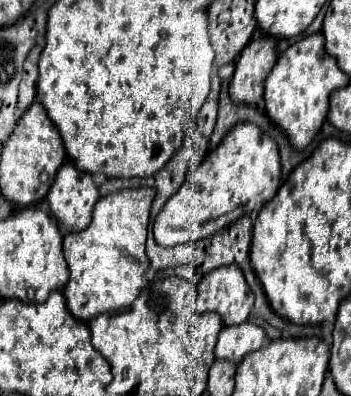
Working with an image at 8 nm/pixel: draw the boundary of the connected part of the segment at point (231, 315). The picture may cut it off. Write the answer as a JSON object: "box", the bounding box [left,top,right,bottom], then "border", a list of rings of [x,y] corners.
{"box":[197,265,253,325],"border":[[[227,265],[227,267],[217,267],[217,271],[207,273],[199,283],[197,283],[197,313],[205,311],[215,311],[221,315],[223,325],[239,325],[245,323],[251,307],[253,307],[253,291],[245,283],[245,277],[241,275],[239,267]]]}

